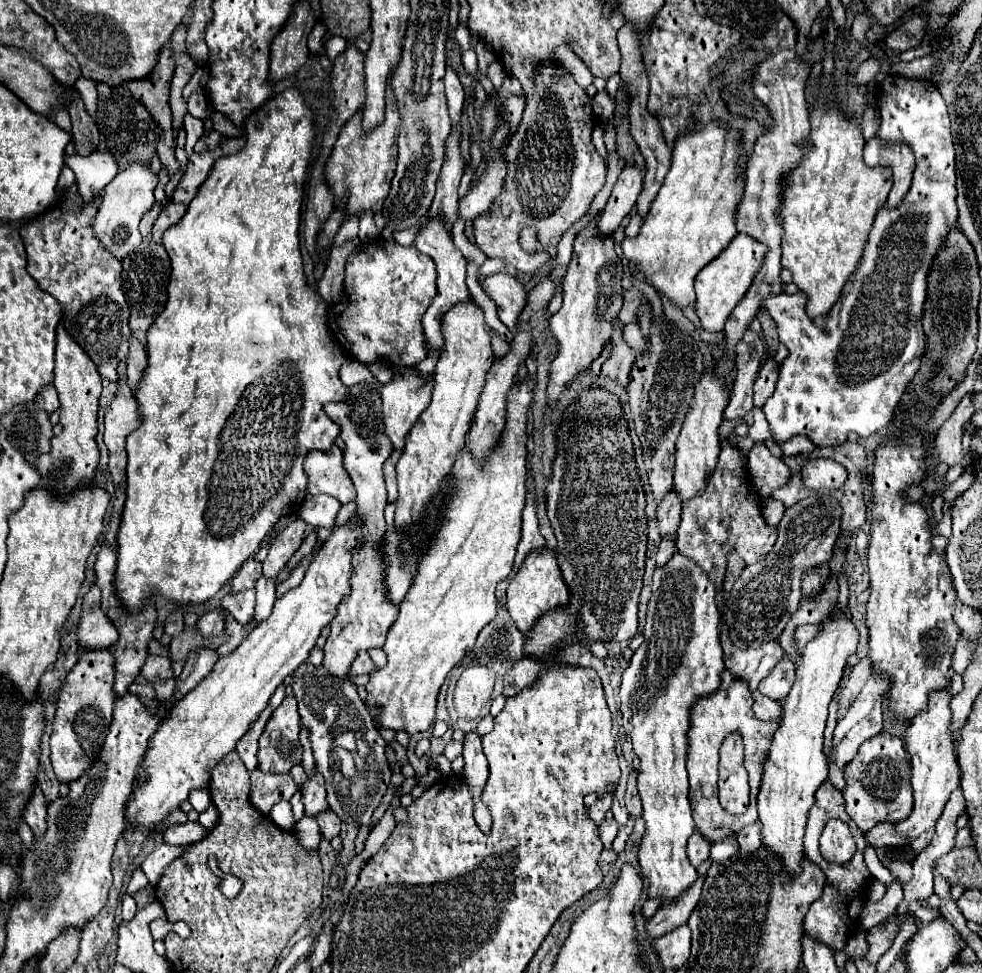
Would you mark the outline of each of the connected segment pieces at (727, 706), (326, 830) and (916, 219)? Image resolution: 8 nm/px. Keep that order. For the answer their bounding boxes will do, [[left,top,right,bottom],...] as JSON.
[[686,679,778,841],[316,811,340,841],[760,75,958,447]]

